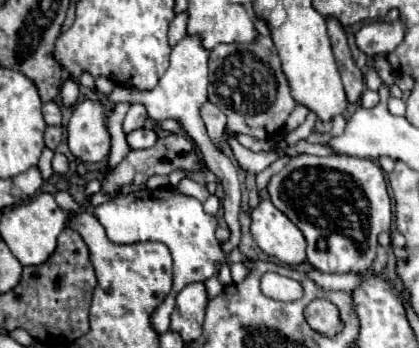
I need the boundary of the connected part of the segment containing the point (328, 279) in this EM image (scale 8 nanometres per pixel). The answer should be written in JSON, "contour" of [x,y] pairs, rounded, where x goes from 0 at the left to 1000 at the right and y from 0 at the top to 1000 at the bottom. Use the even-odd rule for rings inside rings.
{"contour":[[[742,776],[742,782],[733,782],[733,793],[766,833],[819,833],[819,839],[833,839],[862,810],[862,793],[842,787],[842,782],[833,782],[833,787],[776,787],[776,782]]]}

